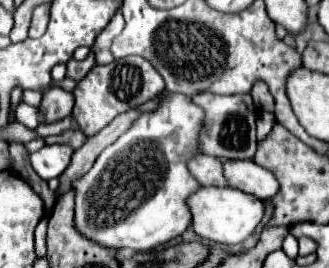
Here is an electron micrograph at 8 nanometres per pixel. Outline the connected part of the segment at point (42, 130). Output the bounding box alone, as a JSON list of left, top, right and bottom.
[34,116,78,138]

